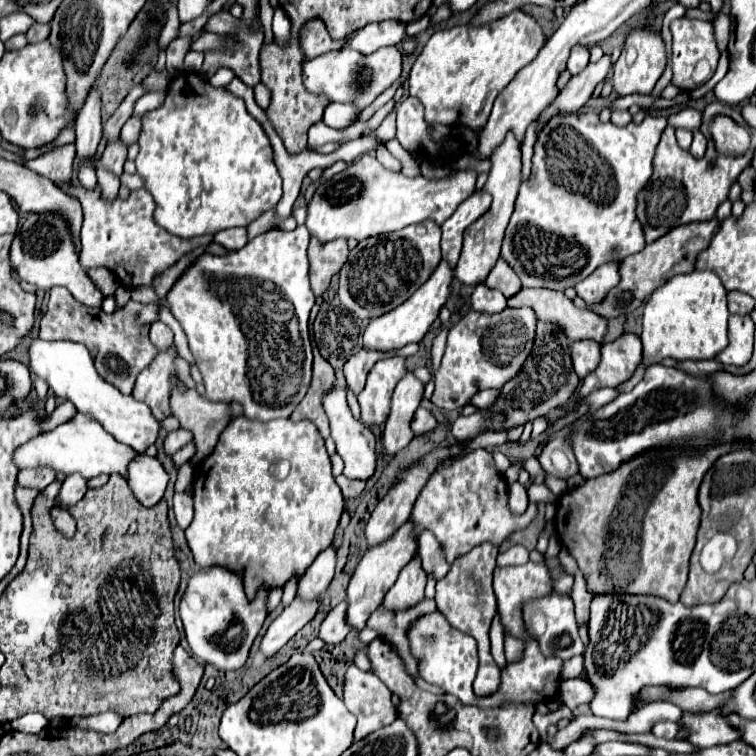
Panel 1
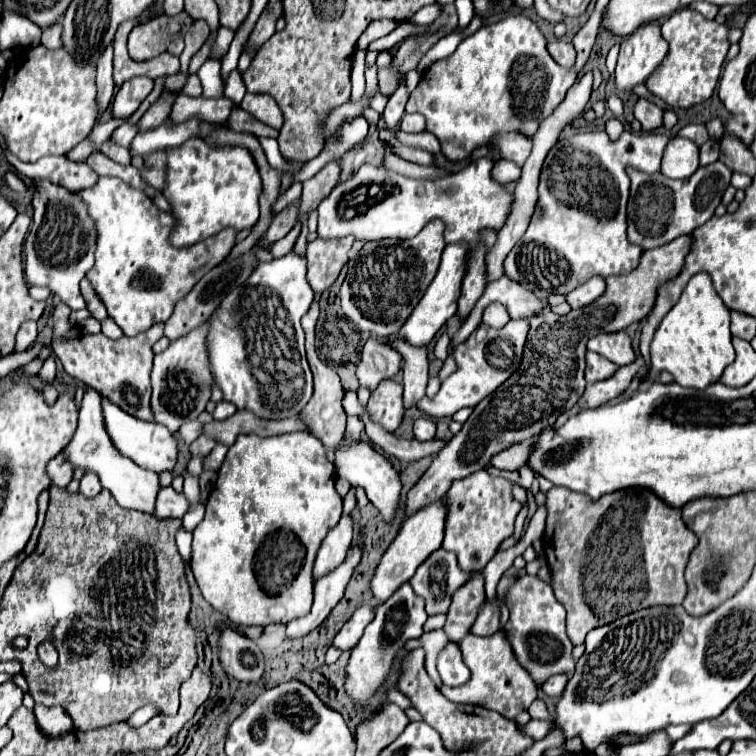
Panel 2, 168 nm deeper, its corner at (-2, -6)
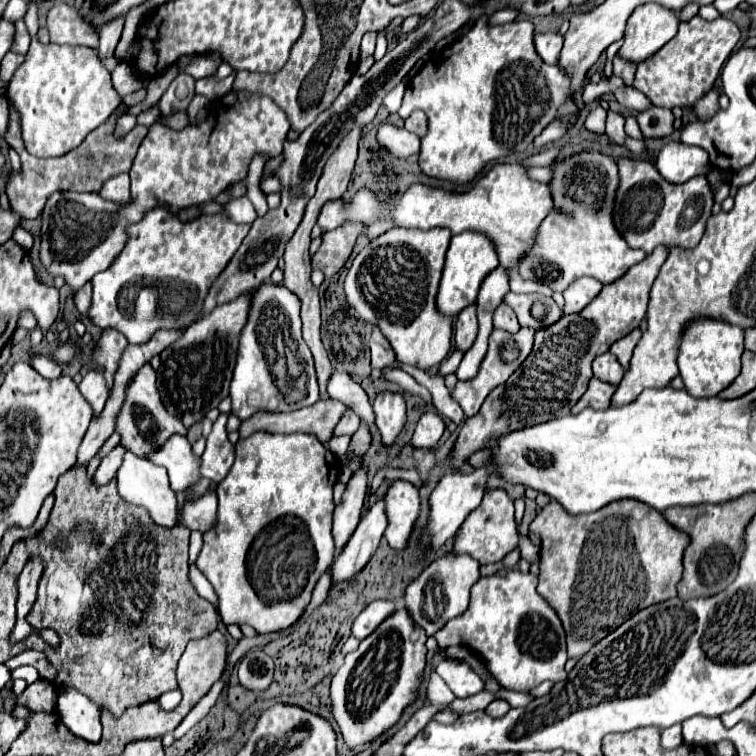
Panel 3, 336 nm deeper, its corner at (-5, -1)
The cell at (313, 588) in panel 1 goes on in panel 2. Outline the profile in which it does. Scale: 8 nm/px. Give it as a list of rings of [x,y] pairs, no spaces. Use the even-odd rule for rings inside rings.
[[[343,513],[339,523],[327,533],[327,537],[317,553],[315,569],[313,569],[315,579],[333,571],[347,557],[351,543],[353,543],[353,519],[351,519],[351,515]]]

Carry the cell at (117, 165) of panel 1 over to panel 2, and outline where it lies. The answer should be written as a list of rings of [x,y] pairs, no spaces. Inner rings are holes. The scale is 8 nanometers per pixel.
[[[123,123],[123,125],[113,133],[113,139],[115,139],[119,145],[129,147],[131,141],[133,141],[133,137],[135,137],[137,133],[139,133],[137,123]]]

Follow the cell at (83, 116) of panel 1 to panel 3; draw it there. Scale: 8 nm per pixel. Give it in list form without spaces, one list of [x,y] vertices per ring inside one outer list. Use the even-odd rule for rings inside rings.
[[[116,18],[114,22],[108,22],[102,28],[102,32],[100,32],[100,46],[98,46],[98,54],[102,58],[112,58],[114,56],[116,44],[118,44],[120,34],[122,34],[122,28],[124,28],[124,18]]]

